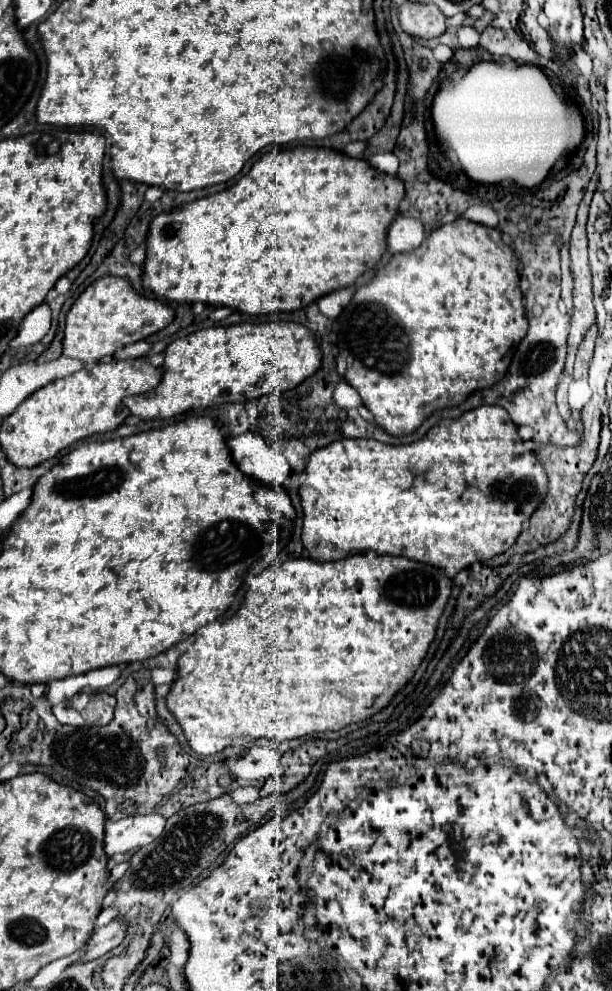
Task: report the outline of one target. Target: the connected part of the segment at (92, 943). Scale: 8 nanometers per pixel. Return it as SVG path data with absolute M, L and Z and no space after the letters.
M114 919L110 925L100 927L98 931L94 931L94 935L90 937L90 941L86 945L86 955L80 961L98 959L100 955L118 947L122 943L122 939L126 937L126 925L128 923L124 919Z

